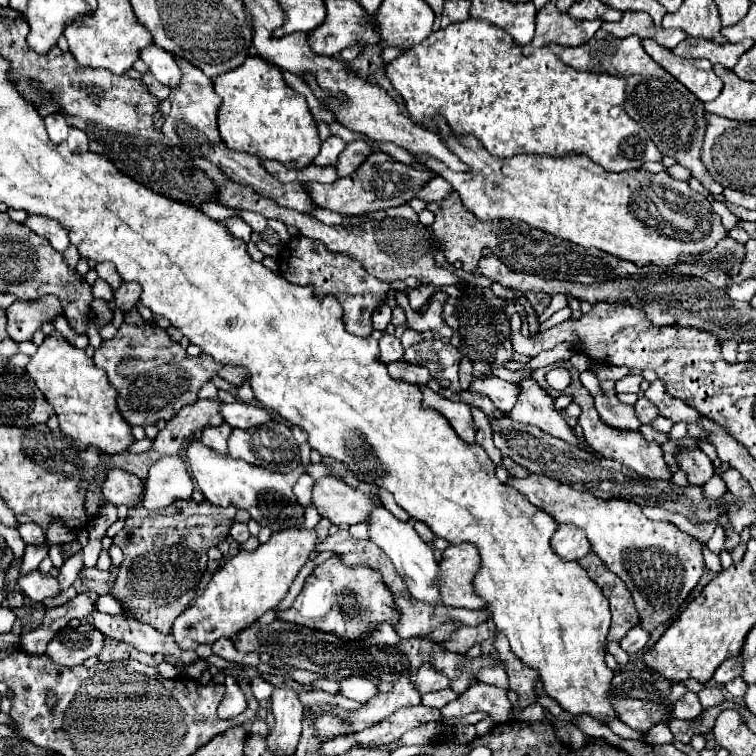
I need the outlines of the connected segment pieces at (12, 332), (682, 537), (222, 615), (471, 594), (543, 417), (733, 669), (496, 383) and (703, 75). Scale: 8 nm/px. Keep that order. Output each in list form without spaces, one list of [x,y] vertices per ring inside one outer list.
[[[41,297],[33,303],[15,301],[7,309],[7,335],[17,343],[29,341],[41,323],[51,321],[57,315],[61,315],[57,297]]]
[[[539,475],[523,479],[511,477],[505,485],[517,489],[533,505],[543,507],[557,523],[571,523],[587,533],[593,553],[609,567],[609,571],[627,583],[639,613],[639,625],[649,633],[677,615],[705,571],[701,543],[673,523],[643,517],[637,503],[629,499],[597,499],[591,493],[575,491],[567,483]]]
[[[283,529],[271,535],[271,539],[267,543],[261,543],[255,551],[239,551],[237,555],[233,555],[231,559],[225,561],[225,565],[213,573],[207,589],[197,597],[197,601],[185,609],[185,613],[173,623],[171,635],[175,637],[177,645],[181,649],[195,649],[199,643],[213,643],[219,637],[233,637],[239,629],[249,627],[253,621],[257,621],[263,613],[275,609],[283,597],[287,595],[291,583],[295,581],[299,569],[305,565],[305,561],[309,559],[309,555],[313,553],[317,545],[317,533],[315,529]]]
[[[471,543],[449,545],[439,559],[439,593],[441,603],[447,607],[479,609],[485,603],[479,601],[471,581],[479,569],[479,551]]]
[[[523,377],[515,385],[519,389],[519,399],[517,405],[507,413],[513,421],[537,425],[541,431],[559,437],[569,445],[581,447],[567,421],[561,417],[559,411],[553,409],[553,399],[547,397],[547,393],[543,393],[543,389],[539,389],[539,385],[535,385],[531,377]]]
[[[727,659],[719,665],[719,669],[715,671],[713,679],[715,683],[719,685],[725,685],[725,683],[733,680],[735,677],[741,676],[742,664],[739,659]]]
[[[493,375],[475,377],[469,383],[469,391],[487,395],[495,403],[495,407],[499,407],[501,411],[509,411],[515,405],[515,385],[503,379],[497,379]]]
[[[643,39],[643,49],[677,81],[681,81],[699,101],[713,101],[721,89],[721,79],[713,73],[713,65],[707,59],[681,59],[673,51],[661,47],[657,41]]]

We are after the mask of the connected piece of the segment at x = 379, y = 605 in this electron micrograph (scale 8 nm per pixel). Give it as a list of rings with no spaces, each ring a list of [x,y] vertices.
[[[335,555],[313,569],[289,609],[277,611],[277,619],[325,633],[335,633],[337,637],[343,637],[343,641],[361,639],[363,633],[369,633],[373,625],[381,621],[395,625],[395,617],[393,593],[383,585],[379,573],[369,567],[347,569]]]

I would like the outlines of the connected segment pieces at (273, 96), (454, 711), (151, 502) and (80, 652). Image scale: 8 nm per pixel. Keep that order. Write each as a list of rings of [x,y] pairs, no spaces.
[[[247,57],[239,69],[219,75],[213,85],[221,97],[217,111],[219,135],[229,149],[245,151],[261,159],[277,159],[285,167],[303,169],[311,165],[321,147],[315,119],[305,97],[287,87],[275,65],[265,63],[261,57]]]
[[[475,683],[459,699],[451,701],[449,705],[441,709],[443,721],[457,719],[475,711],[489,713],[496,724],[506,723],[510,720],[511,711],[507,691],[497,689],[493,685],[485,685],[485,683]]]
[[[161,457],[151,465],[147,479],[143,481],[143,493],[137,507],[157,511],[171,505],[177,499],[189,499],[193,491],[193,479],[181,457]]]
[[[67,625],[53,637],[47,645],[45,655],[63,667],[83,665],[85,659],[99,655],[103,647],[103,635],[97,629],[89,629],[85,625],[71,627]]]

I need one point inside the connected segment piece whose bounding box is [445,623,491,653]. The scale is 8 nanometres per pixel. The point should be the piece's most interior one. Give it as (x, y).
(462, 640)

